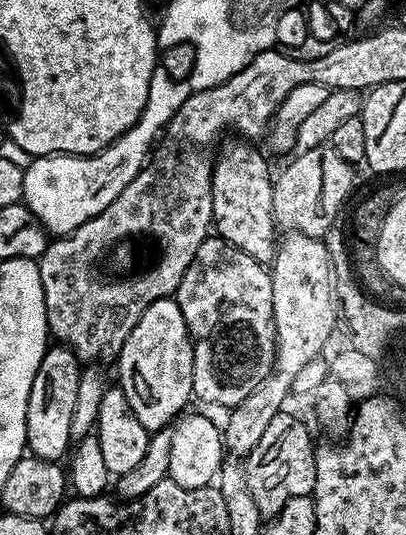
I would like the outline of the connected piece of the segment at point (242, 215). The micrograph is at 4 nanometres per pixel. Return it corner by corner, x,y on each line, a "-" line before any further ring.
236,141
233,147
225,146
219,152
216,168
212,171
212,222
214,231
219,238
224,239
230,245
237,247
242,253
254,257
254,261
265,265
271,264
278,250
278,228
276,220
272,218
272,185
274,182
274,171
268,168
264,160
263,150
255,151
253,144
248,141

